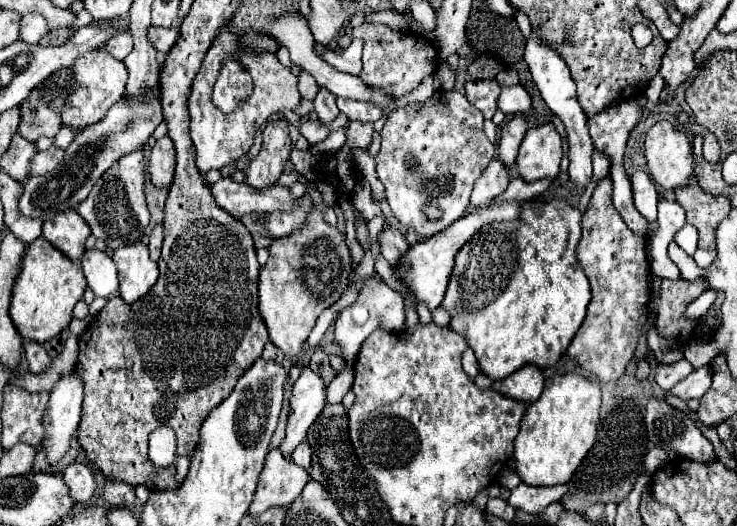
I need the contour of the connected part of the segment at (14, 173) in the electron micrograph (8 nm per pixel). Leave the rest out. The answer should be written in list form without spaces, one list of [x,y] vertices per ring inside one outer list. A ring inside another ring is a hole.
[[[15,134],[9,150],[1,158],[1,168],[5,168],[11,178],[23,182],[29,178],[29,164],[35,154],[37,154],[37,144],[31,140],[23,140],[21,134]]]

